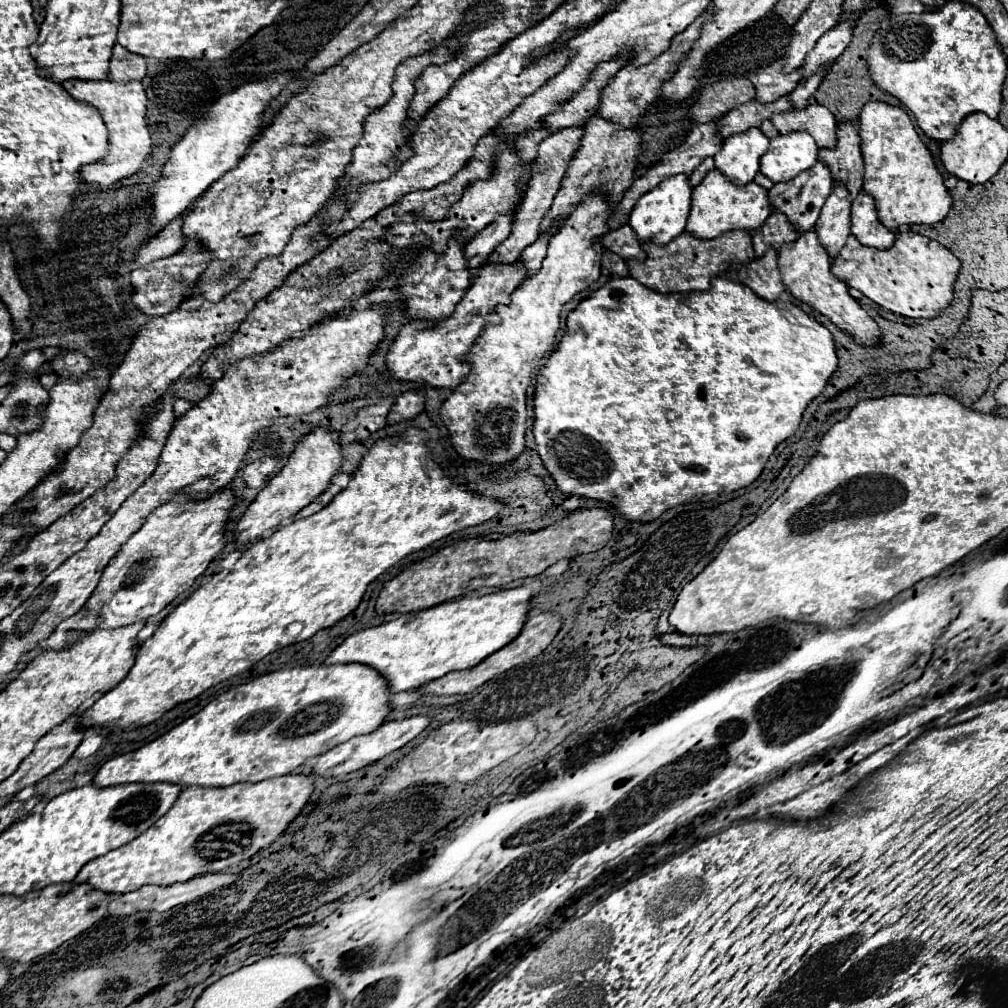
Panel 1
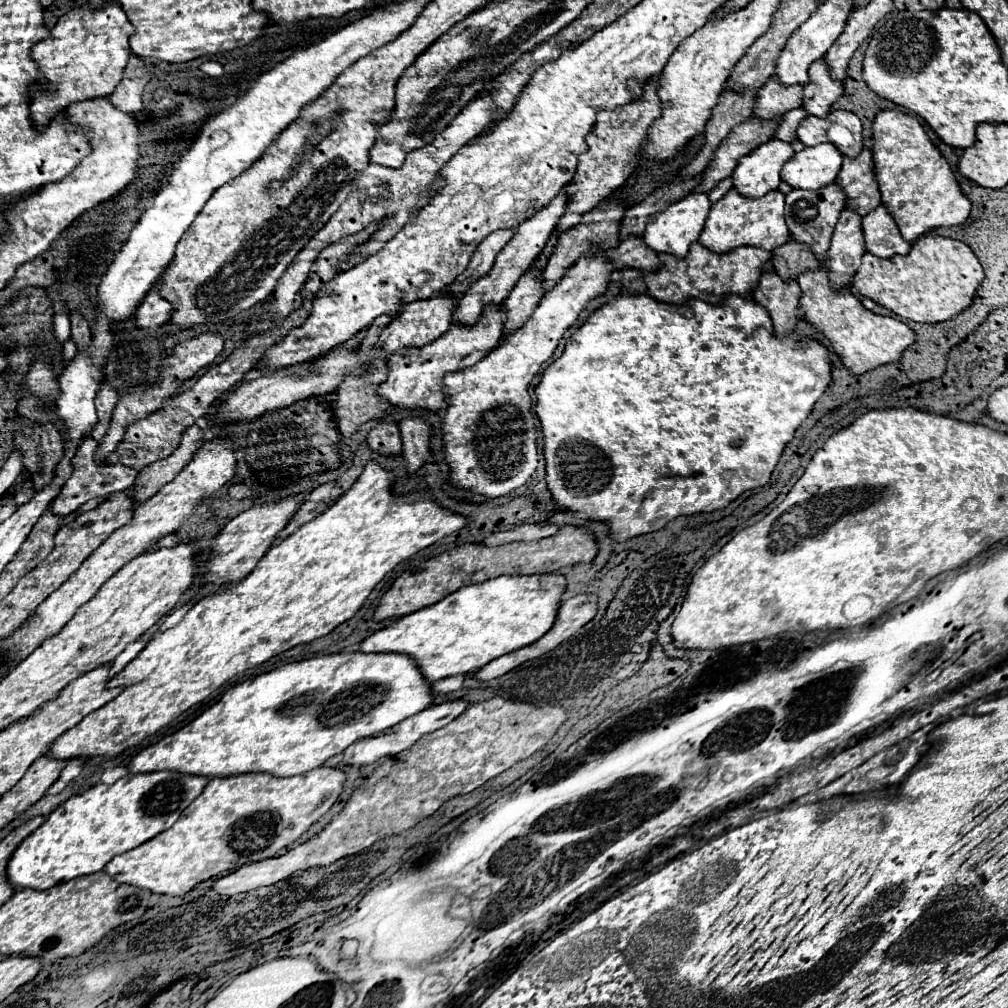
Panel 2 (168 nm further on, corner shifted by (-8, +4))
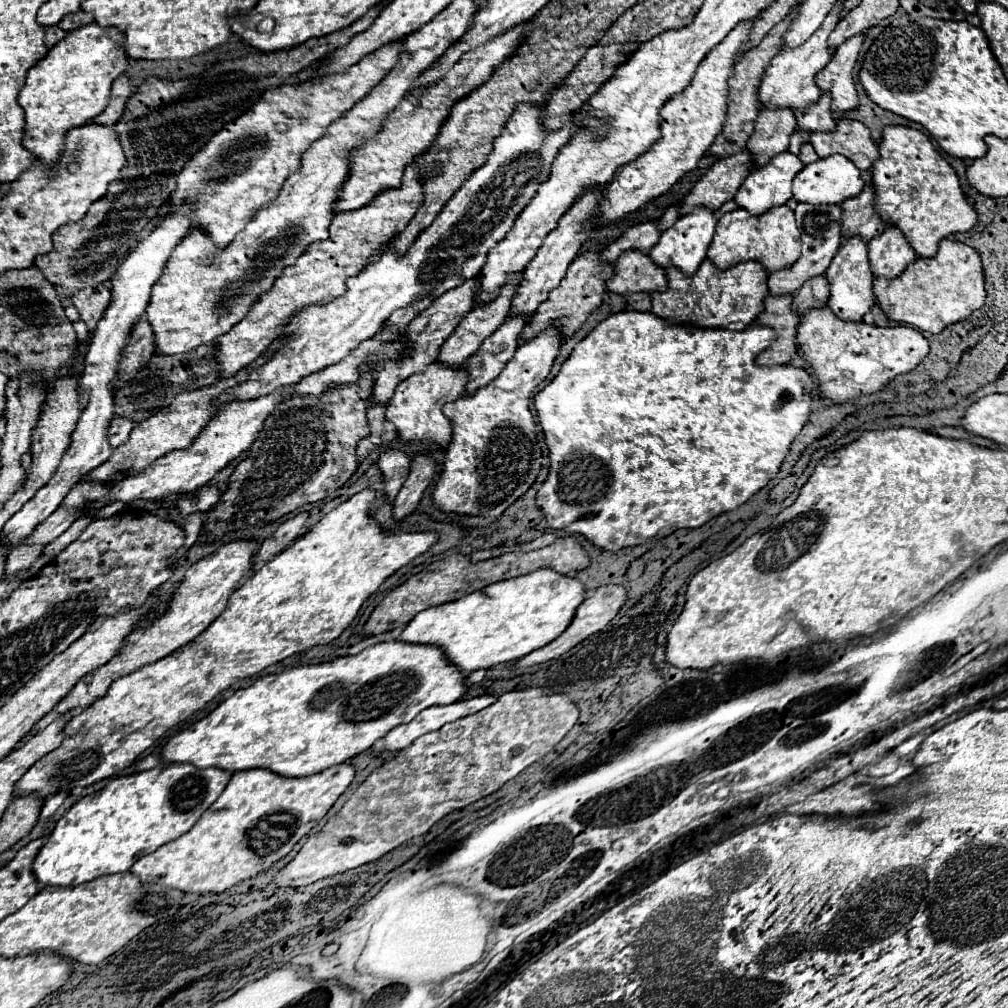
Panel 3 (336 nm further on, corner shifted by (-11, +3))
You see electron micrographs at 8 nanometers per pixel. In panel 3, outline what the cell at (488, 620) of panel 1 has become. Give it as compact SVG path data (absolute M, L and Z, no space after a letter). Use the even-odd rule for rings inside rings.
M535 570L531 574L495 582L495 584L485 586L477 592L471 592L469 596L463 596L459 600L419 612L407 624L407 628L403 630L399 640L411 642L411 644L435 644L435 646L443 648L447 658L463 674L471 674L479 668L491 668L495 664L519 660L523 656L527 656L529 652L547 646L549 642L553 642L567 630L567 626L575 618L575 612L583 600L585 600L585 586L577 578L557 574L555 570Z

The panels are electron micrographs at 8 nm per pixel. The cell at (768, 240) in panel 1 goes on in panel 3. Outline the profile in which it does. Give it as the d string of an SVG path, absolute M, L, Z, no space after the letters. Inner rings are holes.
M825 276L811 278L803 284L799 294L793 296L793 310L803 318L813 308L823 308L829 300L829 282Z

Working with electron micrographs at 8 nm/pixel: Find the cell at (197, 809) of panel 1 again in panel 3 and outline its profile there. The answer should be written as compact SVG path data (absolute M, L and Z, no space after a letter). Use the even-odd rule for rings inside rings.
M349 762L307 778L283 778L263 768L235 772L217 802L199 818L199 824L179 840L139 858L131 874L145 882L179 888L183 892L221 894L285 858L321 822L353 778L355 768Z

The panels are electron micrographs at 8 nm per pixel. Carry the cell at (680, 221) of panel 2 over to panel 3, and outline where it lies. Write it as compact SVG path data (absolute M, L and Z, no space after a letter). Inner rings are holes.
M695 208L691 214L681 216L673 228L665 230L659 238L659 242L653 246L653 250L649 252L651 260L659 266L659 268L669 268L675 266L679 268L683 274L693 276L697 272L697 268L701 266L701 262L705 260L707 248L711 244L713 232L715 232L715 214L707 208Z

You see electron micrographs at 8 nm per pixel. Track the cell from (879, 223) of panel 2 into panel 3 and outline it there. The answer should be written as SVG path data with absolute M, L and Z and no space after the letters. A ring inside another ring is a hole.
M889 226L881 236L869 242L869 260L875 278L895 278L915 258L917 254L911 250L901 230L895 226Z

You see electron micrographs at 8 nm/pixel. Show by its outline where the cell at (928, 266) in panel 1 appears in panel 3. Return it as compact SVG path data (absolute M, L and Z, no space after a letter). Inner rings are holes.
M945 238L939 244L939 252L935 258L917 258L907 266L907 272L903 272L895 280L875 278L873 292L889 320L939 334L945 326L955 324L971 316L973 310L983 308L985 282L981 256L971 246Z

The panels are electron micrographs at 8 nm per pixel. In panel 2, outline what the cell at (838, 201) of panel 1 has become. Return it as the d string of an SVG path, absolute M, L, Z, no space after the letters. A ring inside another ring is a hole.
M844 207L838 223L834 227L832 243L826 253L826 267L832 281L832 287L850 285L854 271L860 267L860 259L866 253L866 245L862 239L862 219L850 207Z

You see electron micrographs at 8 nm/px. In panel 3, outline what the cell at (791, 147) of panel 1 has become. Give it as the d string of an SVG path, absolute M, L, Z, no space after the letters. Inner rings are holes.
M833 154L829 158L821 158L813 164L807 164L793 180L793 198L797 202L807 202L813 206L819 204L841 204L847 198L855 198L859 196L859 192L865 186L865 178L863 172L845 156L841 154Z

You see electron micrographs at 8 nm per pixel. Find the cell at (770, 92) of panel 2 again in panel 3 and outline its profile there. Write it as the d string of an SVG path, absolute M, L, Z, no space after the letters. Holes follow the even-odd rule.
M789 108L759 110L759 116L755 120L755 132L747 142L747 150L751 152L755 162L753 168L767 164L779 152L785 152L789 148L789 136L795 130L797 130L797 122Z

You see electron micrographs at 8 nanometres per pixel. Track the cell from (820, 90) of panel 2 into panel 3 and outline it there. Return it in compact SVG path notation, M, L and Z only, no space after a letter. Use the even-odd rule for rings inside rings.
M823 94L809 110L799 110L795 114L797 128L803 132L833 132L835 120L831 116L831 96Z

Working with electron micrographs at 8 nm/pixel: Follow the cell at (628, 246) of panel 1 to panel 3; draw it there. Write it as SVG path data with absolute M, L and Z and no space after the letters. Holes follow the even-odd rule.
M639 250L625 252L615 262L615 274L611 280L607 280L607 290L621 296L631 292L665 292L667 278L649 256L641 254Z

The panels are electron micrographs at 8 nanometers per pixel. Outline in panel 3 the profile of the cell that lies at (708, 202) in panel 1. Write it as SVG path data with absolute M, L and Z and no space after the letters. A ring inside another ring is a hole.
M789 206L771 208L763 216L751 216L747 210L737 208L733 212L727 212L717 222L707 258L719 270L725 270L745 260L755 260L755 262L761 262L765 272L771 274L779 268L791 268L791 264L799 260L799 252L801 252L801 232L795 224L795 216L789 210Z

